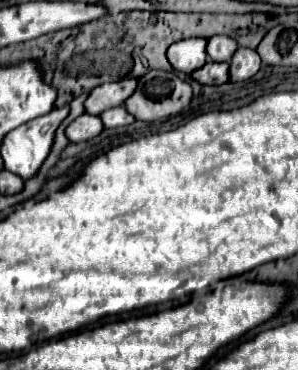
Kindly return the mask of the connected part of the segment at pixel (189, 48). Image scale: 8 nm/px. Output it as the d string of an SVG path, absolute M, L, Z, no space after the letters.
M187 38L185 42L175 42L167 50L167 60L171 66L179 72L191 74L193 70L201 68L207 62L207 52L205 52L207 40L203 38Z

